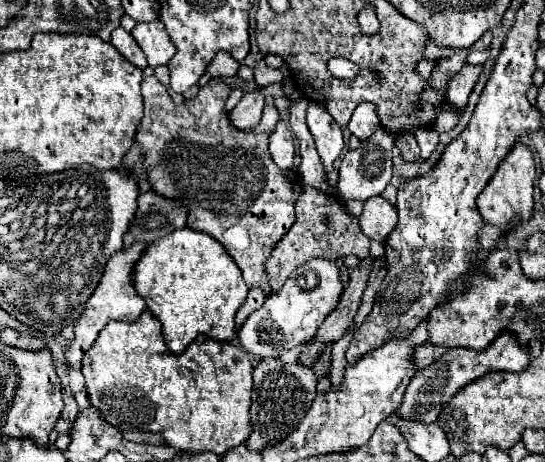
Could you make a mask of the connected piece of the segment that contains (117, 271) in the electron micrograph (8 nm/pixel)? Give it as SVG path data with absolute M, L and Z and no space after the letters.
M133 242L129 248L125 250L119 250L115 252L107 266L105 266L105 272L103 272L103 278L95 290L95 294L89 298L87 306L85 306L85 312L81 314L81 318L77 320L77 326L75 326L75 340L67 342L67 352L65 352L65 358L67 358L67 364L73 366L73 368L81 368L81 358L83 354L93 346L95 338L99 336L99 332L105 328L105 324L109 320L121 320L121 322L133 322L141 316L141 312L147 308L145 306L145 300L137 294L135 286L133 286L133 270L135 270L135 264L137 260L141 258L141 254L145 252L147 244L145 242Z

